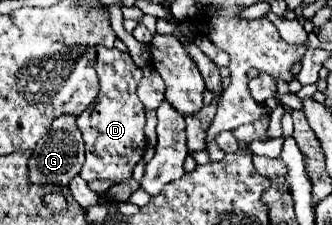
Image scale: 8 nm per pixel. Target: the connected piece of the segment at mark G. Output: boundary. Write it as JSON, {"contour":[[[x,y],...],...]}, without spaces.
{"contour":[[[59,116],[57,120],[53,120],[49,134],[45,134],[43,140],[37,142],[37,148],[33,150],[33,156],[29,158],[29,180],[33,184],[37,184],[37,182],[69,184],[69,180],[81,172],[83,160],[85,160],[83,138],[81,138],[81,130],[77,128],[75,116]]]}

